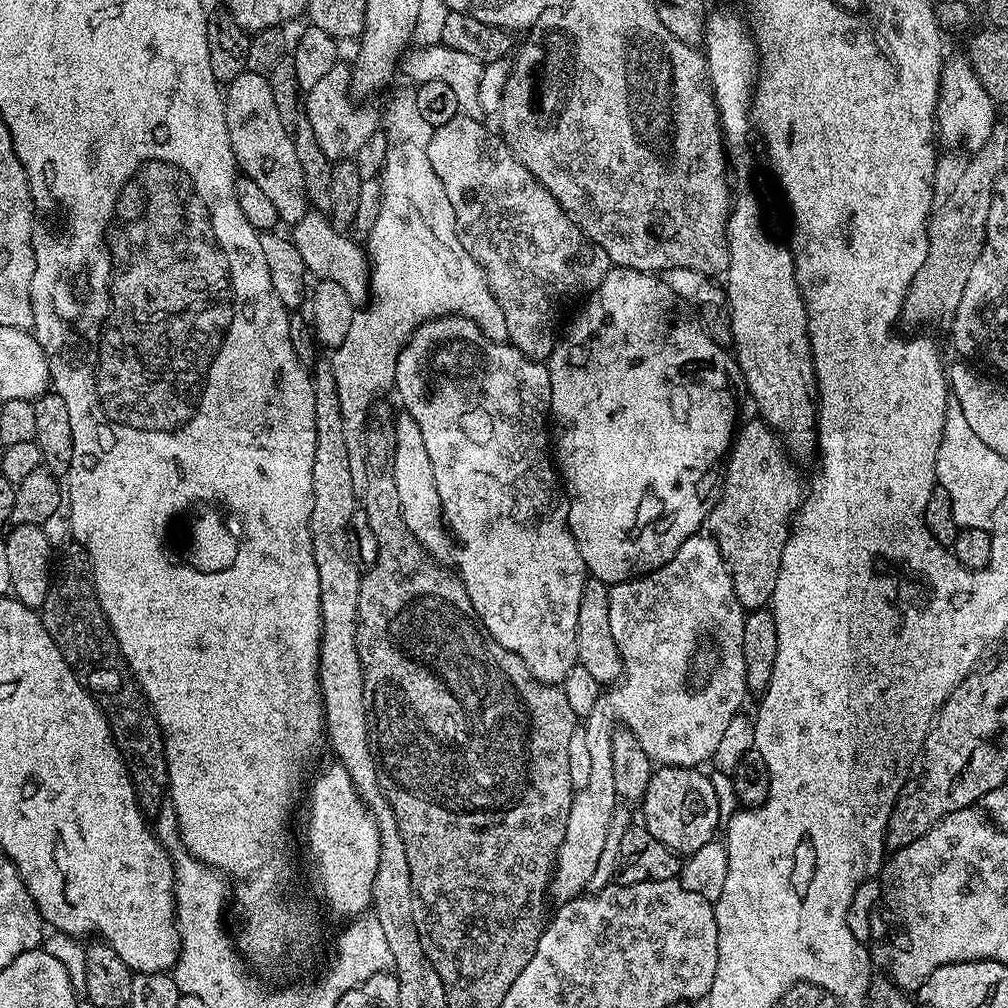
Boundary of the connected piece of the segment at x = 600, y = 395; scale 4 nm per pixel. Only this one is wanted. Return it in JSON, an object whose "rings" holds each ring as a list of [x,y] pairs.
{"rings":[[[613,266],[583,304],[584,309],[577,314],[568,333],[565,336],[563,333],[557,339],[556,348],[546,361],[552,391],[550,420],[554,425],[554,464],[562,487],[568,493],[568,525],[582,554],[587,575],[611,586],[645,572],[653,572],[655,568],[670,562],[670,558],[678,554],[678,546],[682,546],[686,538],[697,535],[705,527],[712,505],[720,497],[722,461],[732,447],[734,433],[738,428],[732,376],[740,376],[740,367],[736,365],[733,353],[711,340],[699,319],[693,313],[692,316],[688,313],[691,312],[689,305],[676,297],[674,290],[670,290],[670,286],[666,286],[659,275]]]}

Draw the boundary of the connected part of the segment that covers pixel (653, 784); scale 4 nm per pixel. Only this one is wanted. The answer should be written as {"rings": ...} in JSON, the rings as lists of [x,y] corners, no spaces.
{"rings":[[[657,767],[649,778],[649,785],[646,786],[642,808],[644,808],[643,826],[648,828],[650,834],[662,846],[668,847],[672,853],[679,854],[684,858],[702,850],[702,846],[706,846],[710,841],[717,839],[718,829],[722,824],[722,816],[720,820],[720,800],[716,797],[716,788],[712,785],[711,778],[700,768]]]}

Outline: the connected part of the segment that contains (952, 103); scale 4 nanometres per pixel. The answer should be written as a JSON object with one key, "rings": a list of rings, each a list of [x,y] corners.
{"rings":[[[960,54],[953,60],[952,57],[945,59],[944,69],[940,72],[940,89],[936,103],[936,131],[939,143],[965,144],[969,153],[975,154],[992,137],[997,127],[996,111],[997,105],[982,86],[982,82],[978,82],[967,55]]]}

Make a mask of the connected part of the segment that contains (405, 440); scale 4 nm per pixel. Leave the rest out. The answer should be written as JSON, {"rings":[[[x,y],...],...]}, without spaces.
{"rings":[[[407,414],[395,417],[396,429],[394,430],[394,482],[398,485],[398,502],[402,506],[402,518],[406,526],[410,526],[410,534],[418,538],[418,542],[430,555],[444,558],[454,548],[454,541],[444,522],[444,511],[438,498],[438,488],[434,486],[434,470],[430,466],[430,454],[426,454],[426,446],[422,443],[422,430],[418,430],[418,422]]]}

